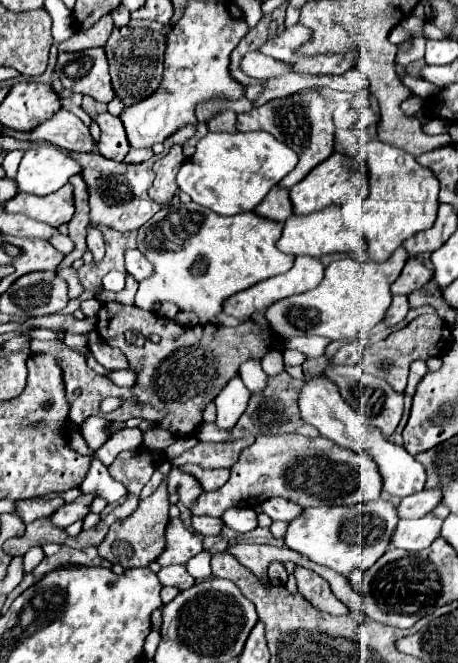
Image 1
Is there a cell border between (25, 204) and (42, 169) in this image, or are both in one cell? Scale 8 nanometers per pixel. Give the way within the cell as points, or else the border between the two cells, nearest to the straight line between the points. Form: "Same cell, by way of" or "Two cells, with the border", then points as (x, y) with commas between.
Two cells, with the border (18, 192), (45, 196), (58, 191), (68, 182)

